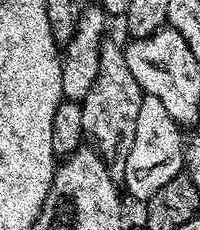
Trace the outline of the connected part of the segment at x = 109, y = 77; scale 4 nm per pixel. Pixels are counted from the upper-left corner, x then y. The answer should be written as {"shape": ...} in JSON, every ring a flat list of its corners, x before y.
{"shape":[[113,37,101,44,101,64,95,77,93,91,80,100,85,134,99,154,109,164,109,172,115,177,124,176,127,153,131,153,131,141,135,141,135,121,139,117,139,105,143,92,139,81,131,77,131,69,125,64,122,44]]}

